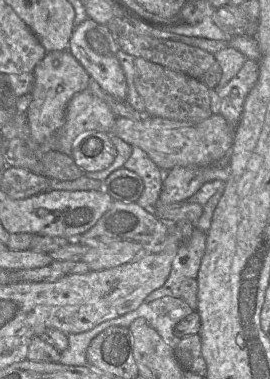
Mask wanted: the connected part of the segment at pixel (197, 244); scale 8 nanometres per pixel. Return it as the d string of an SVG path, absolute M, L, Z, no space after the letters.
M194 227L189 240L179 245L171 271L162 287L153 291L144 300L149 303L165 296L180 298L180 285L187 278L197 278L206 249L207 234Z

